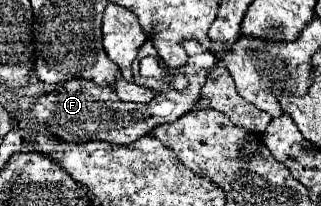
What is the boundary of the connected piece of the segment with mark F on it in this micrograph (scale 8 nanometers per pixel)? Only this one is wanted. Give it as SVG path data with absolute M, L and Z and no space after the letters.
M210 51L190 53L190 59L180 69L168 69L170 73L182 73L188 77L190 85L184 93L174 93L166 83L154 81L156 97L148 105L140 103L122 103L116 97L116 91L112 87L96 85L88 79L72 79L70 83L58 85L48 95L40 97L34 107L30 109L32 119L38 123L44 123L48 131L64 141L108 141L116 145L130 145L132 141L144 137L154 127L162 123L172 123L178 117L190 113L200 99L200 89L204 87L208 79L208 69L212 69L216 63L216 57Z

